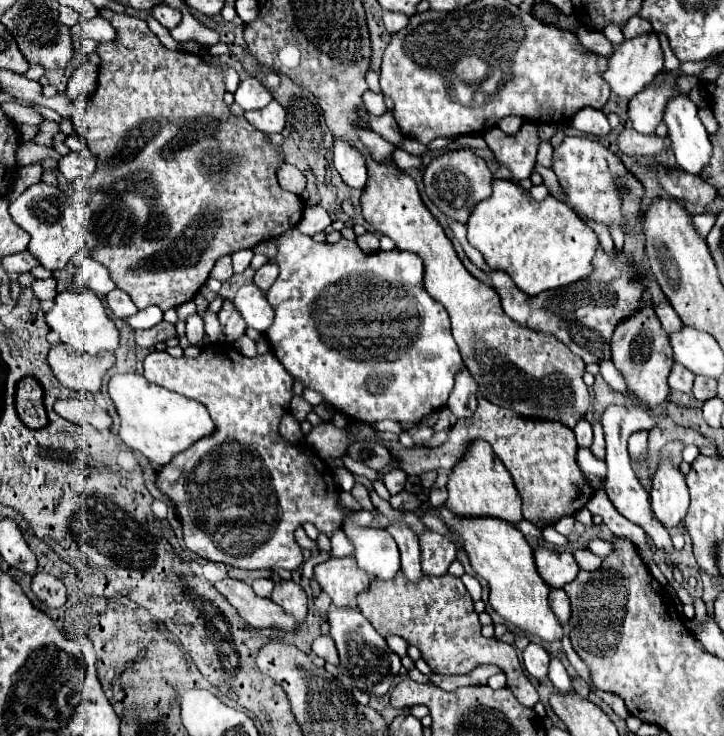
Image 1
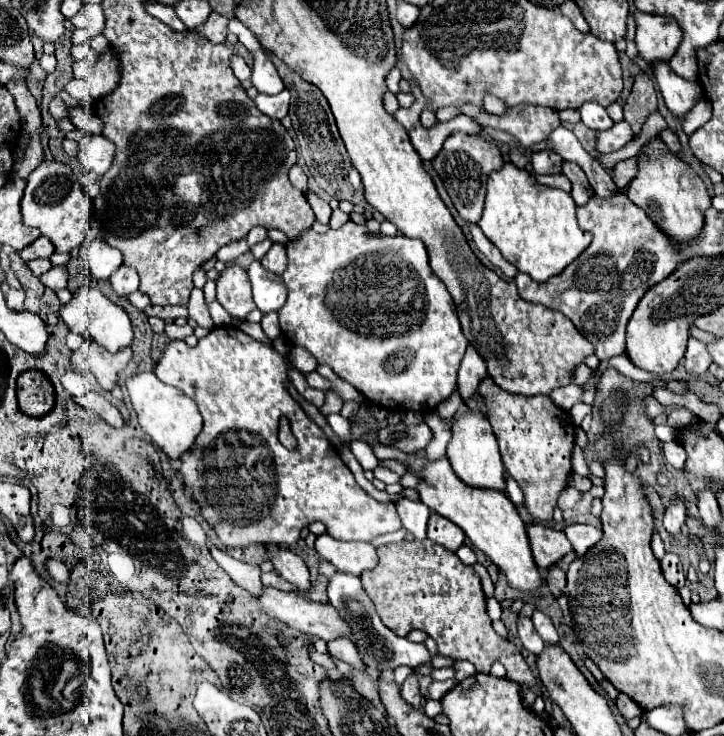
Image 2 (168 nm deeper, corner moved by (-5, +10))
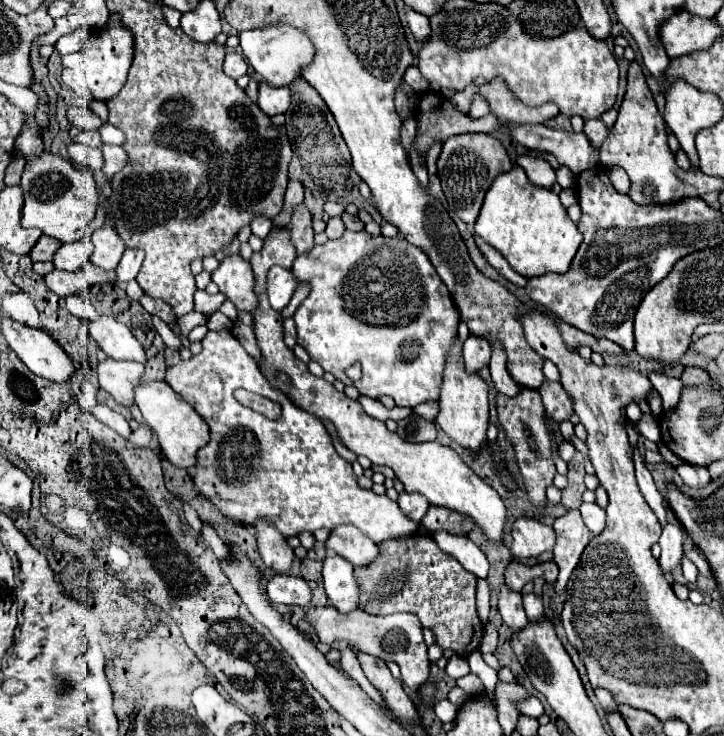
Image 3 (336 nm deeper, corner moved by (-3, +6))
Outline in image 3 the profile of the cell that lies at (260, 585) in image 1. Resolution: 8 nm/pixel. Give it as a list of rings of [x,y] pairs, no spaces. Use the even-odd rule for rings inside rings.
[[[274,575],[268,581],[268,597],[274,603],[286,603],[286,605],[308,605],[310,603],[310,587],[302,577],[294,575]]]

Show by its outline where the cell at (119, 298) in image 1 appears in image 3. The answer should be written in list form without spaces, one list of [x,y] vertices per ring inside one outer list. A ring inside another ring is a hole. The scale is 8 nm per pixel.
[[[126,249],[122,255],[122,261],[116,267],[116,285],[126,287],[126,283],[138,275],[138,271],[142,267],[142,259],[144,259],[144,253],[134,251],[134,249]]]

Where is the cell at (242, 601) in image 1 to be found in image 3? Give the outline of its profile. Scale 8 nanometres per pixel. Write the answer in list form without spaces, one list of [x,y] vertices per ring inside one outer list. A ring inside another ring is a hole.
[[[326,605],[326,607],[306,609],[302,621],[316,633],[320,643],[342,645],[342,647],[348,645],[348,647],[364,651],[372,657],[398,663],[398,667],[402,671],[402,685],[408,693],[418,693],[418,689],[428,679],[430,661],[428,661],[428,655],[426,655],[424,639],[422,639],[422,627],[416,621],[416,617],[410,615],[410,613],[396,613],[396,615],[376,617],[376,615],[370,615],[362,609],[356,609],[348,615],[342,615],[334,607]]]

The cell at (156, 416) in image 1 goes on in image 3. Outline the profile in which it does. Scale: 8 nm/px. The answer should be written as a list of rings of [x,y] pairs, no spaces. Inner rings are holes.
[[[166,381],[140,383],[134,391],[134,399],[146,425],[156,433],[164,457],[176,467],[190,469],[196,463],[196,451],[208,443],[208,425],[204,419],[184,399],[180,399],[180,395],[174,393]]]

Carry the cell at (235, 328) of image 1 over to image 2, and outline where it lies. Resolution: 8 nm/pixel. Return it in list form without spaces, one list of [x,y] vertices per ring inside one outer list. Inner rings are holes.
[[[228,265],[228,267],[220,273],[220,277],[216,279],[216,293],[218,293],[220,305],[222,305],[232,317],[244,319],[252,309],[256,309],[254,299],[252,299],[250,279],[246,277],[246,269],[242,269],[242,267],[238,267],[238,265]]]

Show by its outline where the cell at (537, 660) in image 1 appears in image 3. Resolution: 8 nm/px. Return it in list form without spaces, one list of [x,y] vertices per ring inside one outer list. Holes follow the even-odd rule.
[[[502,587],[500,601],[498,601],[498,611],[500,611],[504,623],[510,629],[516,629],[516,633],[522,631],[528,625],[528,619],[526,619],[526,613],[524,613],[524,607],[522,607],[522,595],[520,593],[512,593],[506,587]]]

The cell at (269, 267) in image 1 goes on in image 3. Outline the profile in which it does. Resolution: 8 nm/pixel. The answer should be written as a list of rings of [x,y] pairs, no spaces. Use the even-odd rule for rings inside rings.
[[[272,229],[272,233],[264,239],[264,247],[260,253],[252,255],[252,269],[256,277],[256,295],[258,295],[258,307],[254,311],[254,333],[258,347],[262,349],[262,373],[270,381],[272,387],[282,389],[288,399],[302,407],[308,413],[314,413],[320,419],[330,419],[338,431],[340,441],[354,451],[358,457],[368,457],[372,465],[388,465],[394,469],[396,477],[402,481],[404,489],[408,493],[420,493],[428,499],[434,507],[446,507],[450,511],[456,511],[464,517],[470,517],[476,527],[480,527],[484,539],[488,543],[500,545],[504,539],[504,525],[506,525],[506,505],[500,499],[500,495],[486,485],[450,447],[444,447],[436,441],[432,443],[406,443],[396,433],[390,433],[386,425],[370,415],[364,413],[362,405],[358,401],[348,399],[342,391],[336,391],[332,383],[324,381],[322,377],[314,377],[308,371],[308,365],[298,361],[294,353],[284,345],[282,341],[282,319],[280,313],[270,309],[268,299],[264,297],[264,277],[272,265],[280,265],[284,269],[292,267],[292,261],[296,259],[296,249],[292,249],[288,241],[286,229]],[[274,371],[282,371],[288,375],[290,383],[280,383],[274,377]]]

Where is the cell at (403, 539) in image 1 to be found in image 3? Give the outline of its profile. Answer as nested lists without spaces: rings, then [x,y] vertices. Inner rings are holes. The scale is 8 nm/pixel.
[[[406,491],[400,493],[398,505],[400,505],[400,511],[414,523],[420,523],[430,507],[428,501],[424,501],[424,497],[416,497],[416,493],[406,493]]]

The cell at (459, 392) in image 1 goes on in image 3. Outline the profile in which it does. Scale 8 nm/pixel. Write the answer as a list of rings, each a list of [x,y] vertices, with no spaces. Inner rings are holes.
[[[468,337],[464,343],[464,367],[468,373],[478,373],[482,367],[490,363],[492,349],[486,341],[480,341],[478,337]]]

